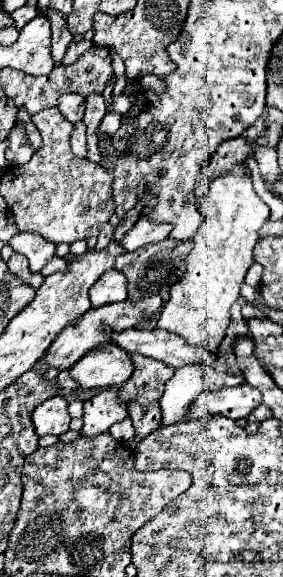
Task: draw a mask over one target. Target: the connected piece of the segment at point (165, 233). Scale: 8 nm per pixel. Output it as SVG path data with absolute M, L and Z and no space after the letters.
M142 215L138 219L138 223L126 233L126 237L120 241L120 245L126 251L136 251L148 243L160 243L164 239L168 239L172 233L172 225L170 223L154 223L150 217Z

